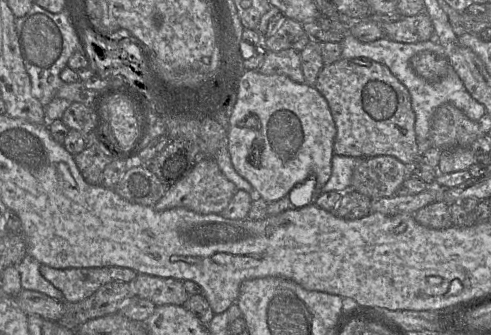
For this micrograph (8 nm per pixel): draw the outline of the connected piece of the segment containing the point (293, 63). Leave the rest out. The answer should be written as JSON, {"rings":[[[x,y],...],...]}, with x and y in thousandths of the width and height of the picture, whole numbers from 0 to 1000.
{"rings":[[[601,146],[546,152],[523,212],[542,224],[578,221],[603,248],[621,248],[611,182],[611,152]]]}

